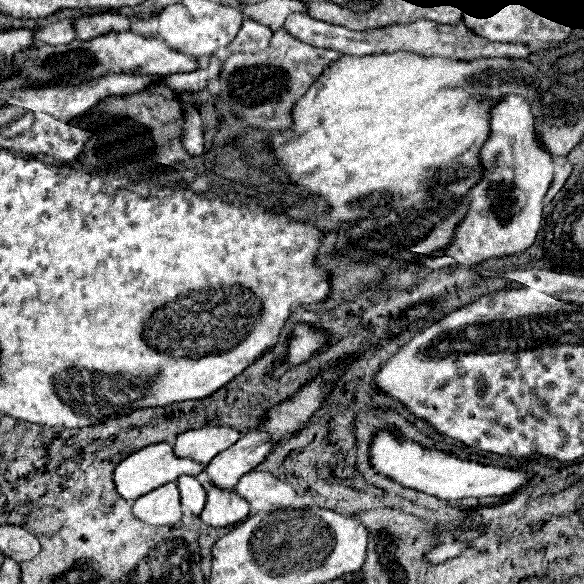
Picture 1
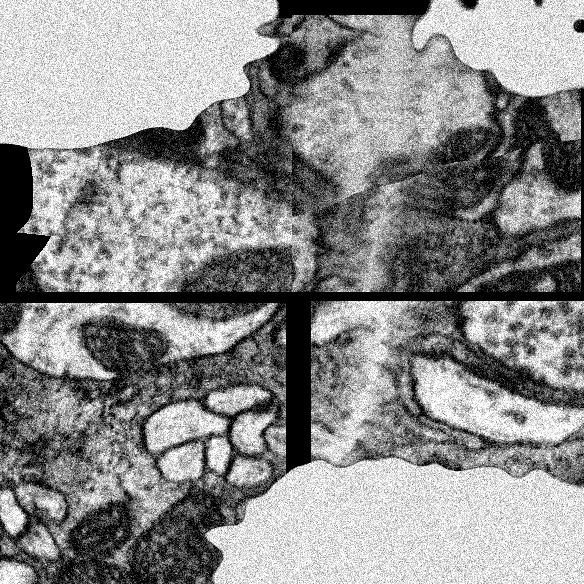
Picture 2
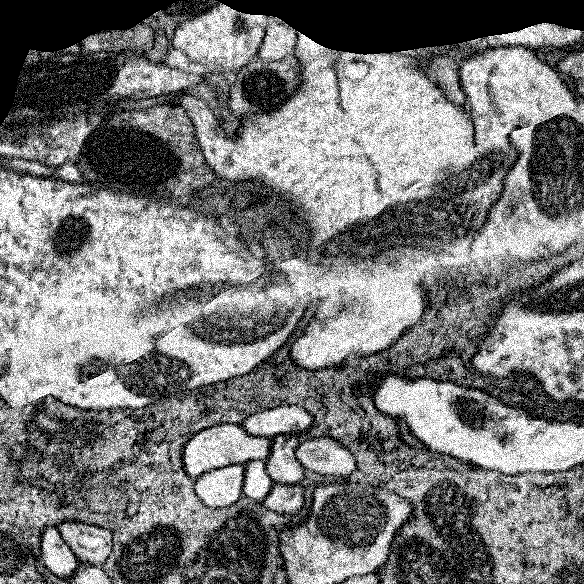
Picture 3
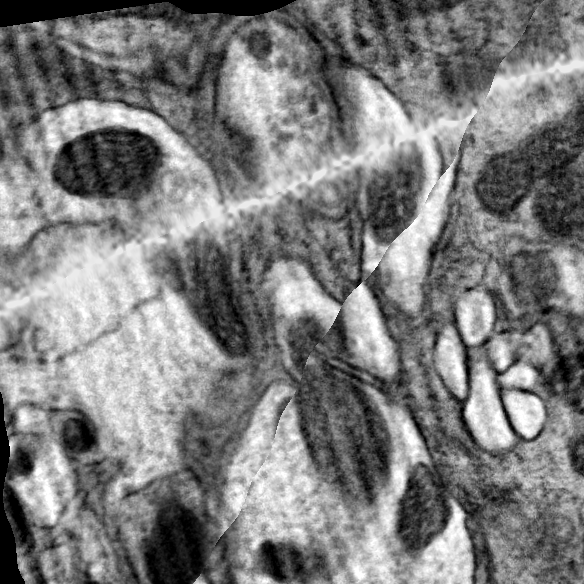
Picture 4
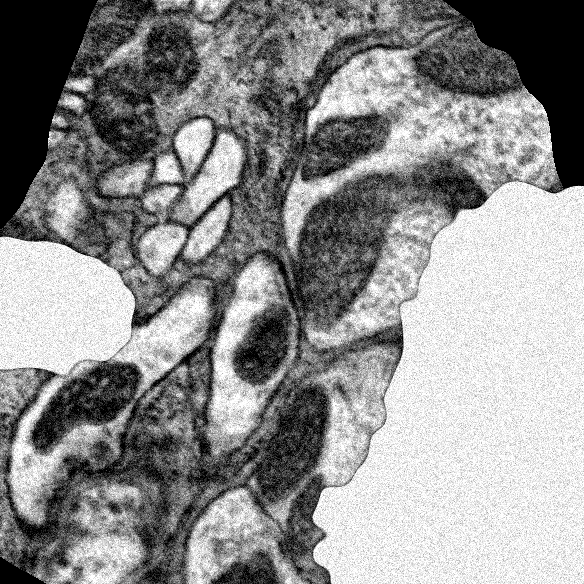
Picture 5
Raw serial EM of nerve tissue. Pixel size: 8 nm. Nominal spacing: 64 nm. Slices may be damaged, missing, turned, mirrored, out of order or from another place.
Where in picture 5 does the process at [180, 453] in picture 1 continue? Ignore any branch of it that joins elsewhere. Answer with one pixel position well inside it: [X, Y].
[204, 236]

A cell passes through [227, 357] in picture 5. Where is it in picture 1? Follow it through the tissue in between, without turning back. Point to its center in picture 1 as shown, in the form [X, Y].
[304, 343]

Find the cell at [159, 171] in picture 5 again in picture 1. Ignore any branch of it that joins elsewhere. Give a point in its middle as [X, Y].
[193, 498]

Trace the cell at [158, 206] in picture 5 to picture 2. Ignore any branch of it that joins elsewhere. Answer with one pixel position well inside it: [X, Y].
[246, 434]

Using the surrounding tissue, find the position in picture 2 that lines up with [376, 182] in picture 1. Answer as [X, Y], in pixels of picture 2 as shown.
[406, 142]

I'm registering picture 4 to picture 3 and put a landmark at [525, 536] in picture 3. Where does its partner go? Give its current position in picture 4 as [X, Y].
[518, 102]

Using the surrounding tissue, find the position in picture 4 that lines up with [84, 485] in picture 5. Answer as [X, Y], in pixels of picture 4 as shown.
[323, 132]

